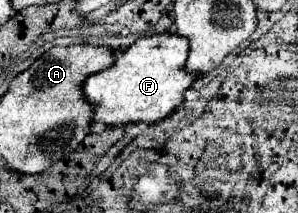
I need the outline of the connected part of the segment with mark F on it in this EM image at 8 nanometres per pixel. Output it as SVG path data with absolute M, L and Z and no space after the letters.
M157 33L151 37L141 37L117 55L115 63L91 75L83 83L87 101L93 105L93 123L105 125L127 125L127 123L155 123L167 117L181 101L183 91L195 81L195 73L185 71L185 59L189 51L189 41L173 33Z

